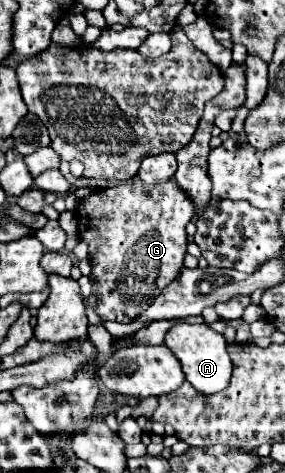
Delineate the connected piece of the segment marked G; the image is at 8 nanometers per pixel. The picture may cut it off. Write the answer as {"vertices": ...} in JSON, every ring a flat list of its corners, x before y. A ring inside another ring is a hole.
{"vertices":[[137,177,79,199,77,237,89,247,89,279,97,281,99,297,95,313,103,321,131,323,179,275,187,253,185,225,195,213,195,205,173,179,147,187]]}

